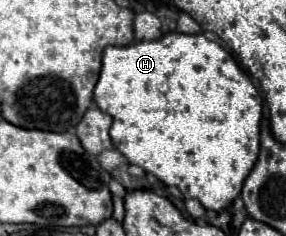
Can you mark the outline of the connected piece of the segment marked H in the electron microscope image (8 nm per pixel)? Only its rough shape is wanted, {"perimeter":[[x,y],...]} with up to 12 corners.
{"perimeter":[[203,33],[105,47],[117,151],[205,209],[239,197],[263,97]]}

